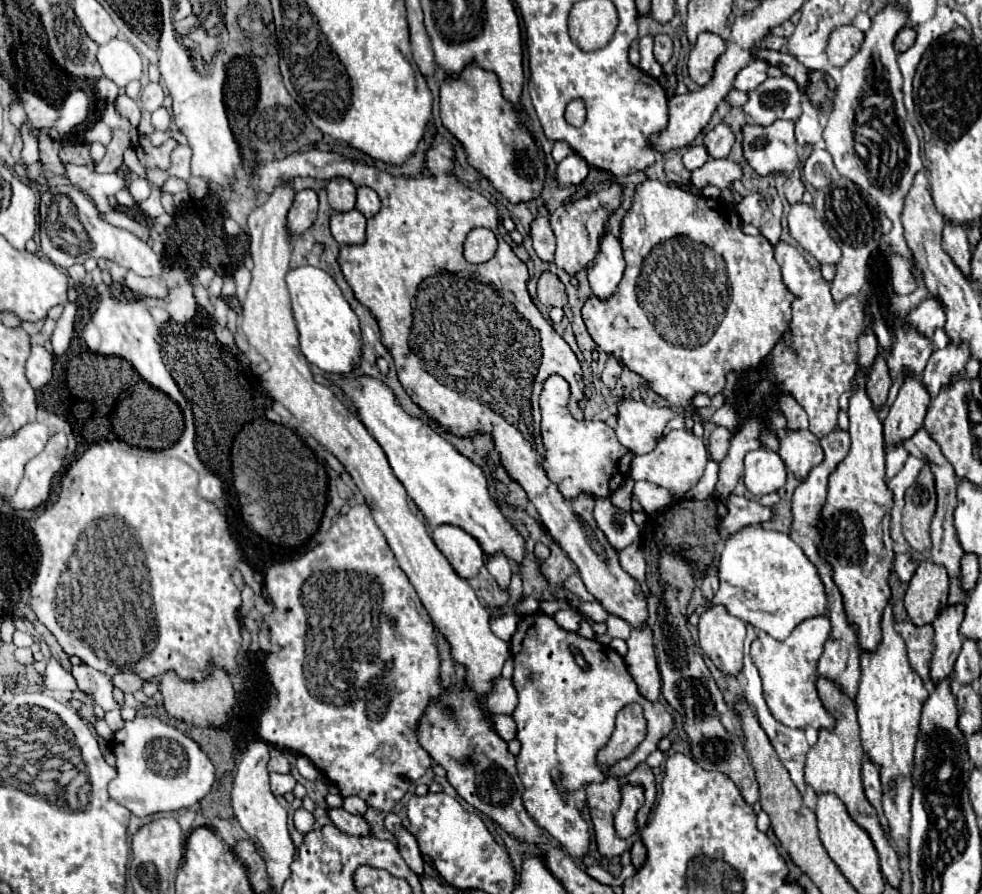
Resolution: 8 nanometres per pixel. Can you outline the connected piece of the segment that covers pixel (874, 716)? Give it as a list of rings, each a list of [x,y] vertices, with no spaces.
[[[892,603],[884,609],[882,617],[882,643],[874,653],[862,653],[860,655],[860,689],[854,699],[858,709],[858,723],[860,723],[860,737],[862,747],[870,761],[880,769],[880,781],[884,785],[882,789],[882,809],[888,819],[888,837],[898,851],[898,857],[908,855],[908,825],[910,825],[910,799],[912,799],[912,765],[914,765],[914,747],[916,747],[916,733],[920,731],[920,713],[924,707],[924,701],[928,699],[928,689],[924,687],[924,681],[920,675],[910,667],[906,657],[906,645],[902,637],[894,631],[894,615],[892,615]]]

